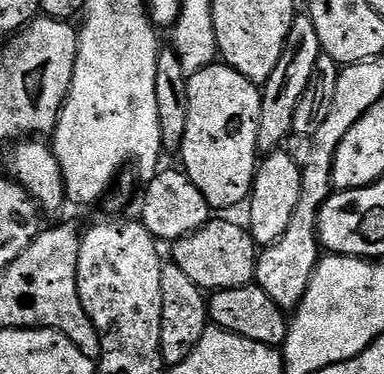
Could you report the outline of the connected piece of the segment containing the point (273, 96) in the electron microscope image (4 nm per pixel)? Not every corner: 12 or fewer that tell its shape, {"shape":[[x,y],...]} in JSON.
{"shape":[[296,16],[262,90],[260,150],[291,136],[320,55],[317,27]]}

